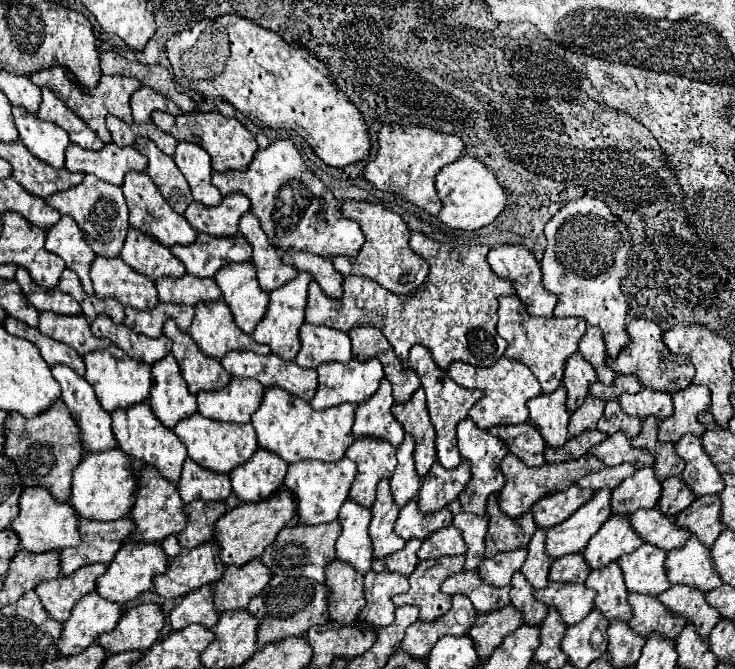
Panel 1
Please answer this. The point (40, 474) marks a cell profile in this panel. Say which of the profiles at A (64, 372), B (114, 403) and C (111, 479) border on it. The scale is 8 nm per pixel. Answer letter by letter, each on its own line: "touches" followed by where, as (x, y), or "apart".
A: touches (75, 424)
B: apart
C: touches (71, 478)

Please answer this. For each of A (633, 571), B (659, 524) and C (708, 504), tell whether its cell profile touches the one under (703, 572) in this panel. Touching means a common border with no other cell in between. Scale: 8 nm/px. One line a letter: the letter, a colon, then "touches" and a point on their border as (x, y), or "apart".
A: touches (665, 571)
B: touches (679, 547)
C: touches (700, 541)

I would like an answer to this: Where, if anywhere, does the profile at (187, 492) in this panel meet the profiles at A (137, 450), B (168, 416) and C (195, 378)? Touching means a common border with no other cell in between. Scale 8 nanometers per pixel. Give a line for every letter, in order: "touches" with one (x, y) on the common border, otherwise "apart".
A: touches (181, 471)
B: apart
C: apart

